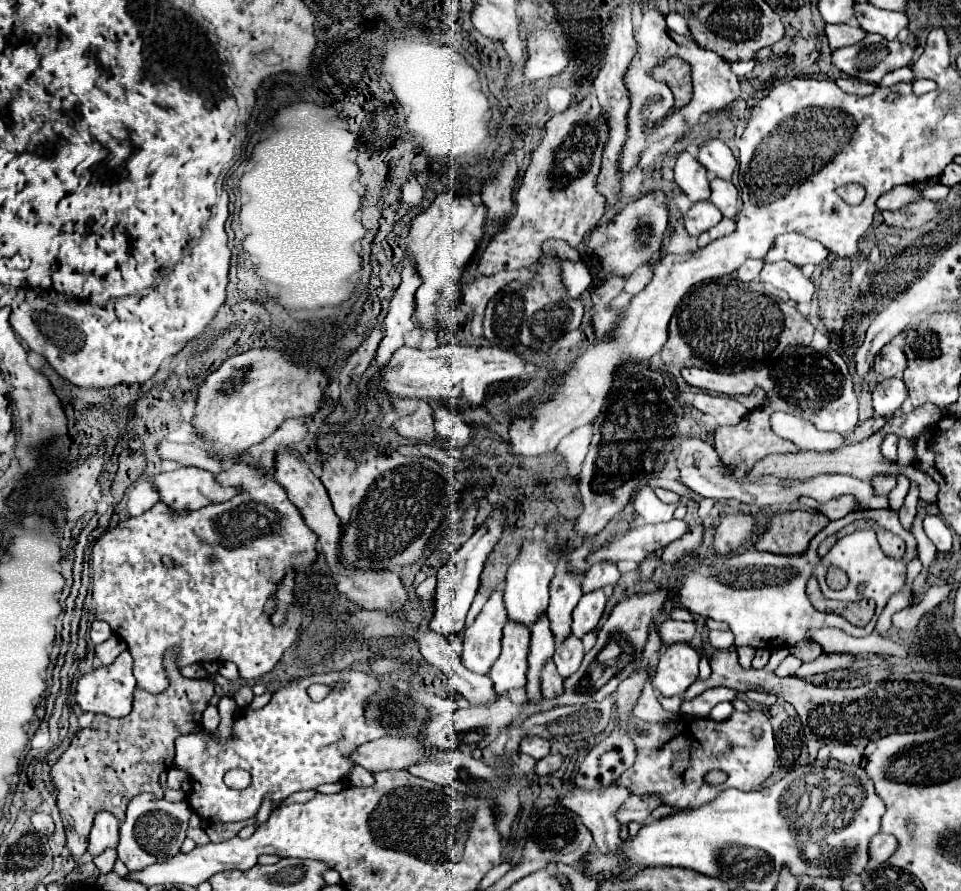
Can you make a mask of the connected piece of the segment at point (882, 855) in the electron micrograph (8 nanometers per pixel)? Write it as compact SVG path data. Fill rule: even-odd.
M875 834L875 838L869 844L869 858L877 862L887 862L889 856L895 852L895 838L889 834Z

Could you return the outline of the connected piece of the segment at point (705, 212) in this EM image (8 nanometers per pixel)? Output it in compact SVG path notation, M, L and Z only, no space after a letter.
M697 202L685 216L685 228L691 236L699 236L701 232L713 228L723 220L723 214L711 202Z

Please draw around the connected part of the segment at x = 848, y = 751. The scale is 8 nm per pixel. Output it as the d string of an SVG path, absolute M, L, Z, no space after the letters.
M837 744L831 748L831 758L839 760L845 766L857 766L861 762L861 752L855 746L843 746Z

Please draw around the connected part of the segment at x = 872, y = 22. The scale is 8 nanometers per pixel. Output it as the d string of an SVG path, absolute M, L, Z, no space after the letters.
M857 4L857 20L865 32L881 34L887 40L895 40L899 30L909 26L909 18L905 12L881 10L871 4Z

